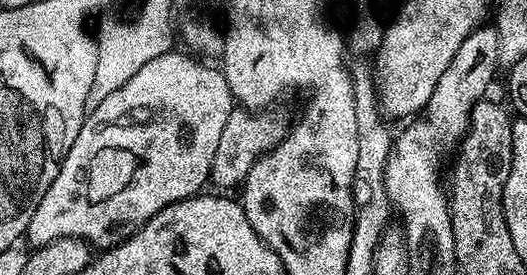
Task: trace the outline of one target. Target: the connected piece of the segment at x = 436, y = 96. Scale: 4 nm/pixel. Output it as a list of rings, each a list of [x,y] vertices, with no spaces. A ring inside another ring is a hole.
[[[483,24],[470,33],[464,44],[460,44],[456,56],[452,56],[452,64],[444,68],[444,76],[440,76],[432,96],[427,100],[424,113],[415,117],[411,121],[415,122],[402,135],[399,133],[395,137],[388,156],[386,187],[388,196],[396,198],[397,204],[400,204],[397,213],[408,214],[412,222],[416,218],[416,226],[412,226],[412,230],[432,230],[432,238],[438,240],[436,248],[446,248],[446,252],[448,248],[454,248],[454,237],[450,203],[443,182],[442,150],[453,151],[470,129],[470,113],[476,103],[487,97],[486,89],[493,84],[497,70],[500,70],[498,32],[493,25]]]

